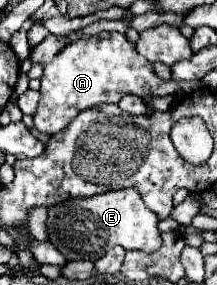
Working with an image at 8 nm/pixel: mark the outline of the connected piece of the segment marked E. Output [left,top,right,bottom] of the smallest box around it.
[48,188,162,262]

